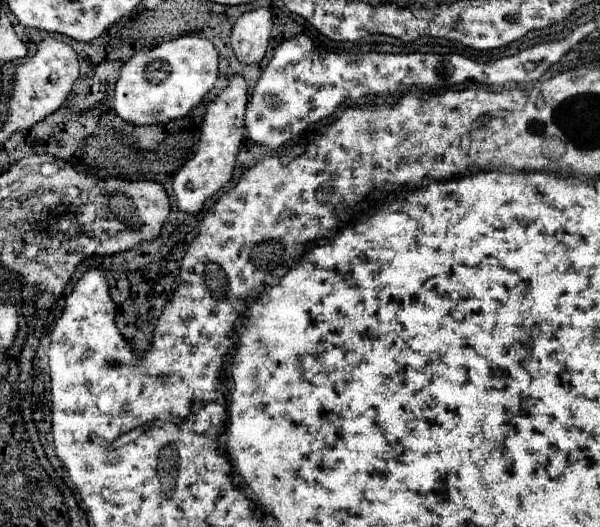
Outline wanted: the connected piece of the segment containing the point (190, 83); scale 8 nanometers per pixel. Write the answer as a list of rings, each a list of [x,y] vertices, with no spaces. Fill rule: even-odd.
[[[179,36],[179,40],[169,40],[159,46],[145,46],[125,62],[115,82],[113,106],[117,116],[129,124],[161,124],[187,116],[215,88],[215,82],[215,46],[199,36]]]

